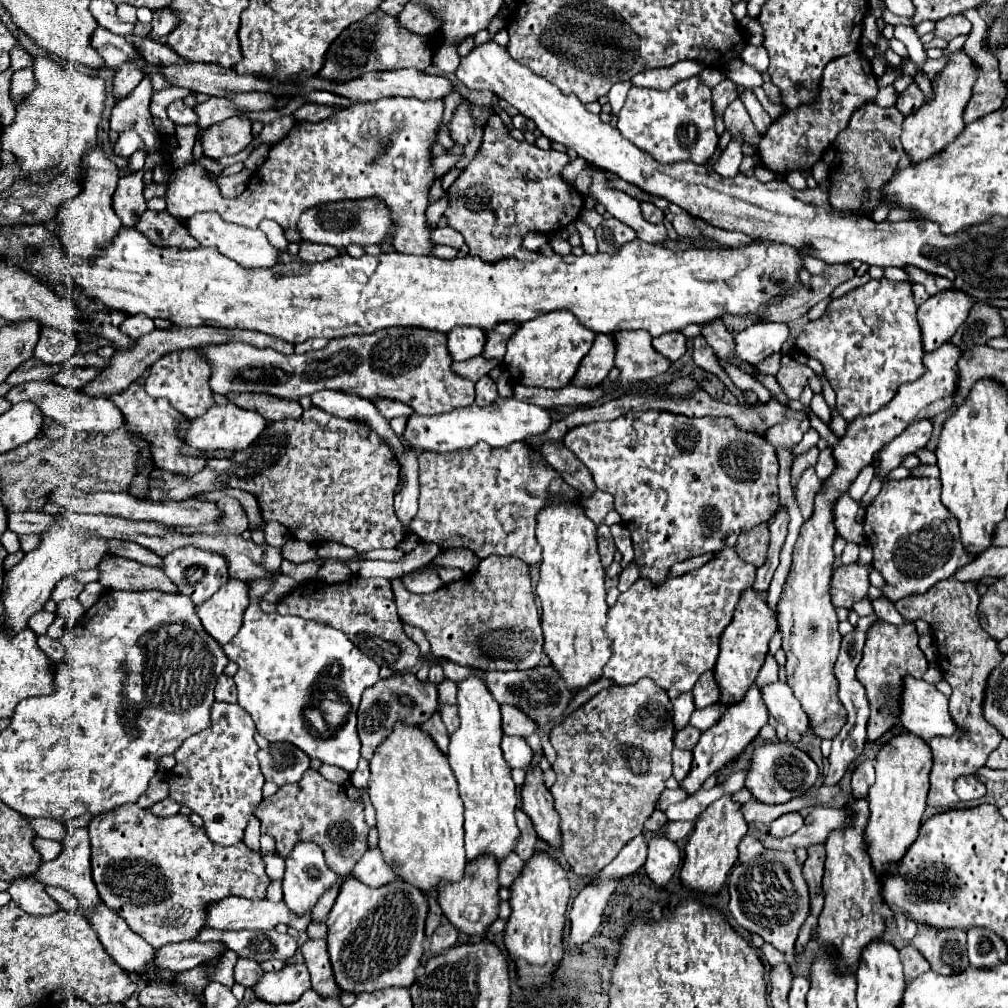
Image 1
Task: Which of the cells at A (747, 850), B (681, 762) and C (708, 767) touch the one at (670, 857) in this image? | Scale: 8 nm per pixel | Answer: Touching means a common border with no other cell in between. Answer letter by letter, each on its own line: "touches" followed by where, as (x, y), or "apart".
A: apart
B: apart
C: apart

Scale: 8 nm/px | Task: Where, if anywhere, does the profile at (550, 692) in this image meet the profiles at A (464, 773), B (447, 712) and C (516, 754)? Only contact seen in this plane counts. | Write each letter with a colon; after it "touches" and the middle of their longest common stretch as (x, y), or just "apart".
A: touches (484, 684)
B: apart
C: apart

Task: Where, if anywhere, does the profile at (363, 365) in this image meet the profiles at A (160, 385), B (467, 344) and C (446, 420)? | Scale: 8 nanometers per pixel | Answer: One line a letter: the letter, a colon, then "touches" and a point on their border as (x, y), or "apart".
A: touches (209, 369)
B: touches (448, 349)
C: touches (444, 412)

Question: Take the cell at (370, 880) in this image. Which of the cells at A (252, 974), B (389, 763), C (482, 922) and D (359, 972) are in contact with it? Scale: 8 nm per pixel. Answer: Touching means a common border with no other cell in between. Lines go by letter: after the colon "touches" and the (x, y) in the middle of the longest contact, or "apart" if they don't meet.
A: apart
B: touches (387, 864)
C: apart
D: touches (370, 887)

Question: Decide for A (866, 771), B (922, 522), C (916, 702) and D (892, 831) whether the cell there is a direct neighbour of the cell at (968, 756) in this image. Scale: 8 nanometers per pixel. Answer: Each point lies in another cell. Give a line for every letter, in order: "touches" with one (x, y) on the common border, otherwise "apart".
A: apart
B: touches (923, 592)
C: touches (952, 720)
D: touches (928, 773)

